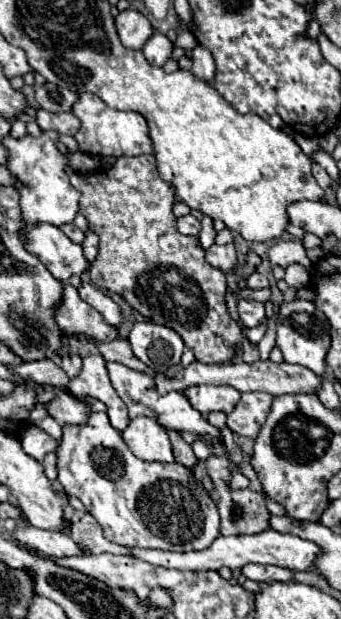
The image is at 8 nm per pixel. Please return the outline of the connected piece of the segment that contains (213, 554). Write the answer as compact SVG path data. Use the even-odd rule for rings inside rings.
M263 531L259 535L239 535L239 537L217 537L215 543L205 549L205 551L193 551L193 553L173 553L173 551L159 551L159 549L133 549L133 555L137 559L143 559L151 565L159 565L165 569L179 569L179 571L207 571L207 569L221 569L221 567L229 567L229 569L241 569L247 563L265 563L265 565L279 565L279 567L287 567L291 571L315 571L315 559L321 555L323 551L307 539L295 537L291 533L279 533L279 531Z

